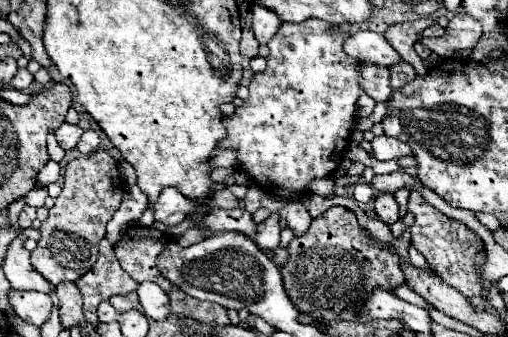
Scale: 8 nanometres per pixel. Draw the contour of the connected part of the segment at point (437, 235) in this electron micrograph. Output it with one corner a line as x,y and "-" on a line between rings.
410,192
408,196
408,212
414,214
416,222
410,226
412,246
428,260
432,270
448,282
448,286
460,290
464,296
480,296
482,294
482,278
480,270
476,268
476,254
480,254
482,240
466,228
462,222
452,220
438,212
434,206
424,202
424,198
418,192

